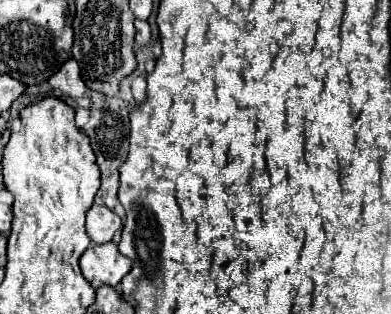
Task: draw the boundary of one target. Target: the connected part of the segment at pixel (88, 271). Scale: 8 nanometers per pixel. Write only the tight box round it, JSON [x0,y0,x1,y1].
[81,244,131,286]

